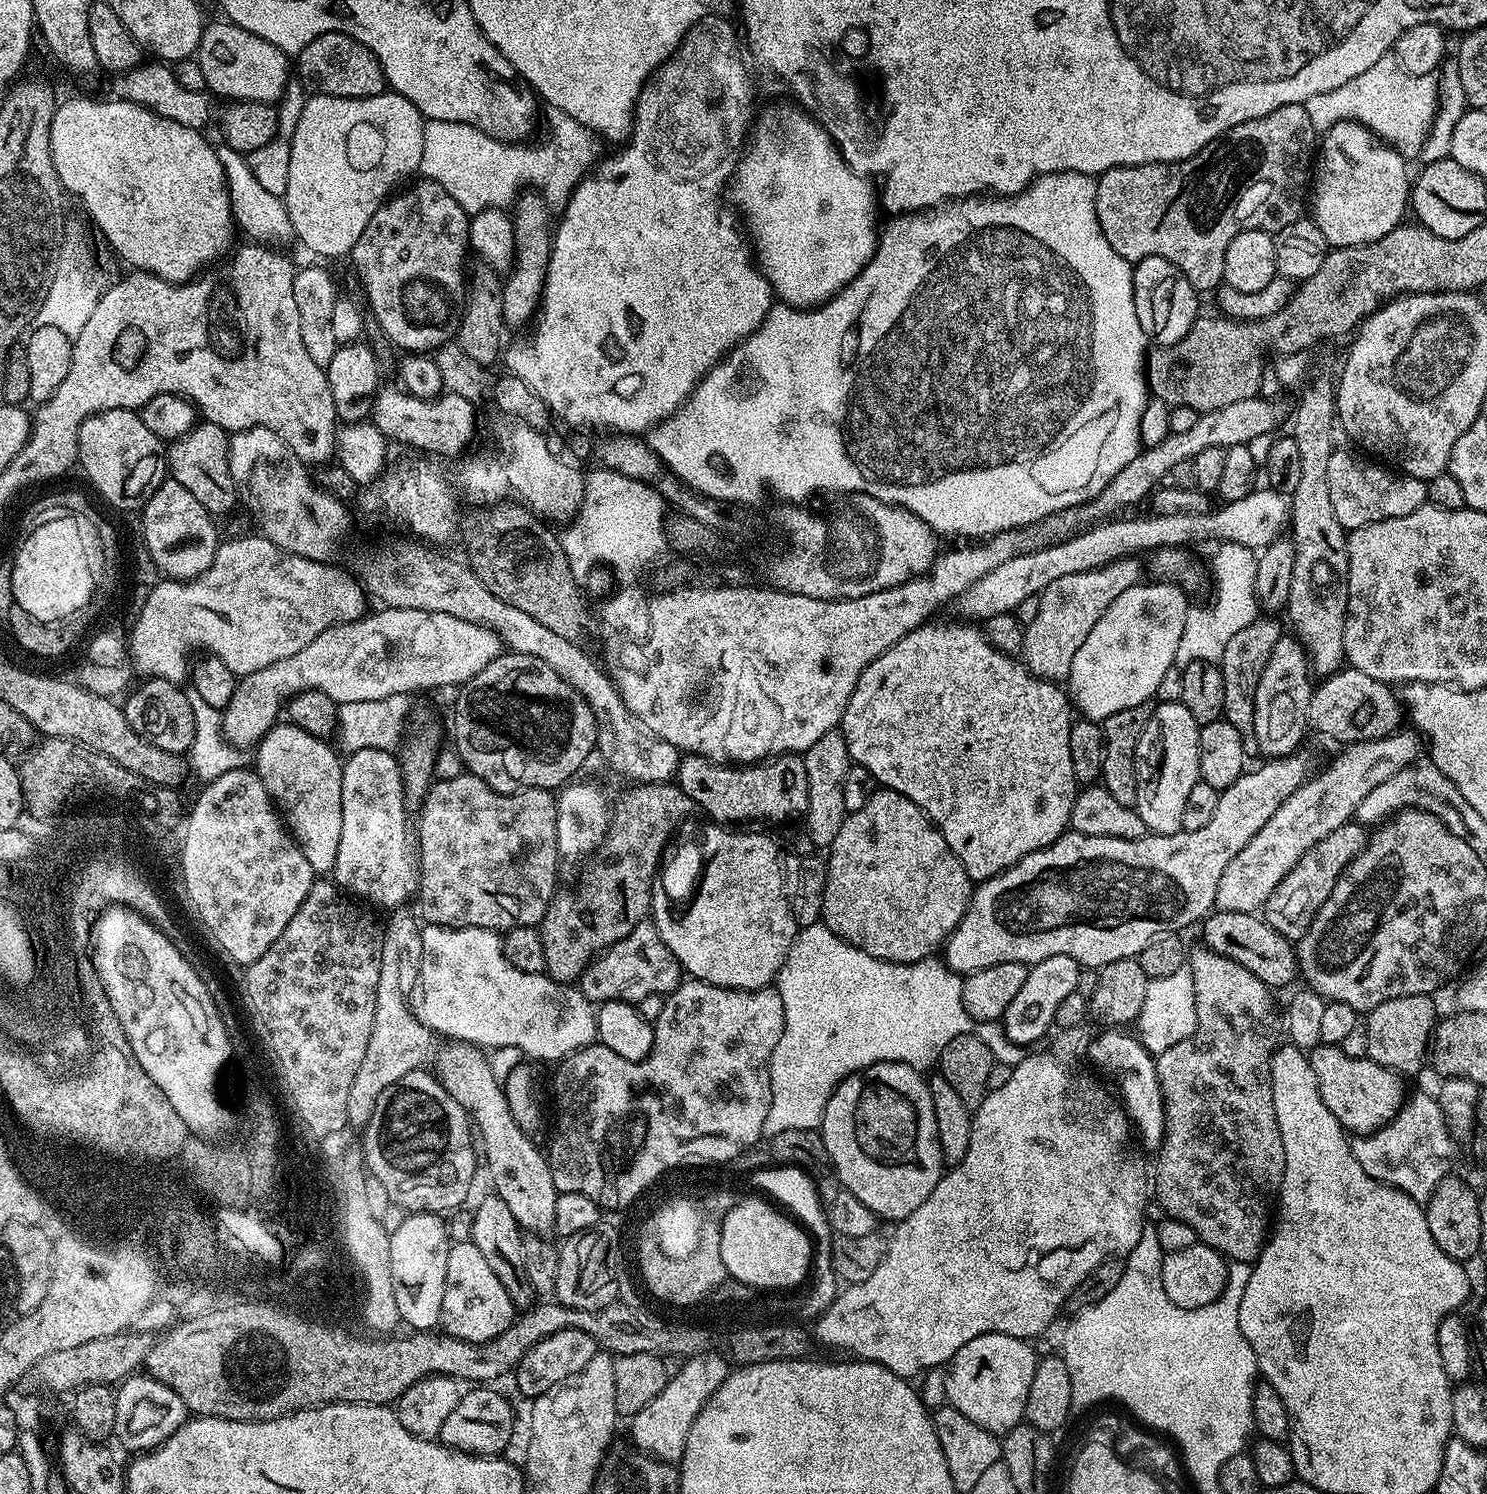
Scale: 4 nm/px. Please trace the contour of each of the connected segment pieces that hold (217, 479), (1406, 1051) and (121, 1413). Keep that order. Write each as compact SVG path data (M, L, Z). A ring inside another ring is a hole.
M198 422L186 434L167 445L168 476L178 482L185 490L190 490L202 506L211 512L213 517L221 518L238 504L238 489L230 474L230 458L228 457L228 437L222 426Z
M1399 996L1382 1002L1382 1006L1367 1013L1368 1021L1363 1025L1367 1059L1411 1078L1430 1056L1432 1030L1438 1023L1436 1008L1430 1001L1428 996Z
M133 1374L126 1380L120 1381L115 1389L116 1394L116 1430L115 1439L120 1439L120 1444L124 1448L129 1448L132 1454L143 1454L151 1452L170 1434L174 1434L189 1419L188 1408L162 1382L158 1382L153 1376L147 1374Z

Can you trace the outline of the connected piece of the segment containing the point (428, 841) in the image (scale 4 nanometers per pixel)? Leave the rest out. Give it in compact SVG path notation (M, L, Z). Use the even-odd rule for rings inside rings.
M461 774L456 777L446 778L445 780L437 779L432 785L428 787L428 793L424 796L424 799L420 801L418 805L418 811L420 811L420 836L418 834L418 855L419 855L419 891L418 899L420 898L420 912L418 916L425 925L437 924L439 928L491 928L493 932L503 933L509 928L530 928L539 925L543 920L544 914L548 909L553 896L558 891L558 885L556 885L556 860L561 859L560 851L556 845L556 796L547 788L526 788L518 792L495 792L490 786L486 786L486 782L482 782L482 778L471 774Z

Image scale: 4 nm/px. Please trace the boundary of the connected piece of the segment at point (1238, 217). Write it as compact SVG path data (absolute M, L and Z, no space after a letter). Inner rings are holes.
M1291 104L1290 106L1278 106L1278 110L1270 110L1262 118L1254 118L1250 122L1242 122L1234 126L1224 135L1216 140L1211 140L1198 154L1180 161L1179 164L1139 164L1138 166L1122 166L1121 168L1111 168L1101 172L1096 180L1096 213L1098 222L1102 226L1102 234L1106 234L1106 242L1122 258L1133 262L1142 258L1157 256L1166 258L1186 278L1196 287L1197 293L1208 294L1215 293L1216 289L1224 284L1224 267L1226 266L1226 250L1230 247L1230 242L1238 238L1246 230L1262 230L1263 232L1277 233L1282 230L1282 226L1290 226L1290 222L1301 219L1303 210L1306 208L1306 197L1310 192L1310 173L1314 168L1314 157L1318 152L1318 133L1316 127L1310 122L1310 114L1304 109L1303 104Z

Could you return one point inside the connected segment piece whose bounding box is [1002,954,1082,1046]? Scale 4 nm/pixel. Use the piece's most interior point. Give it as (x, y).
(1027, 1019)

